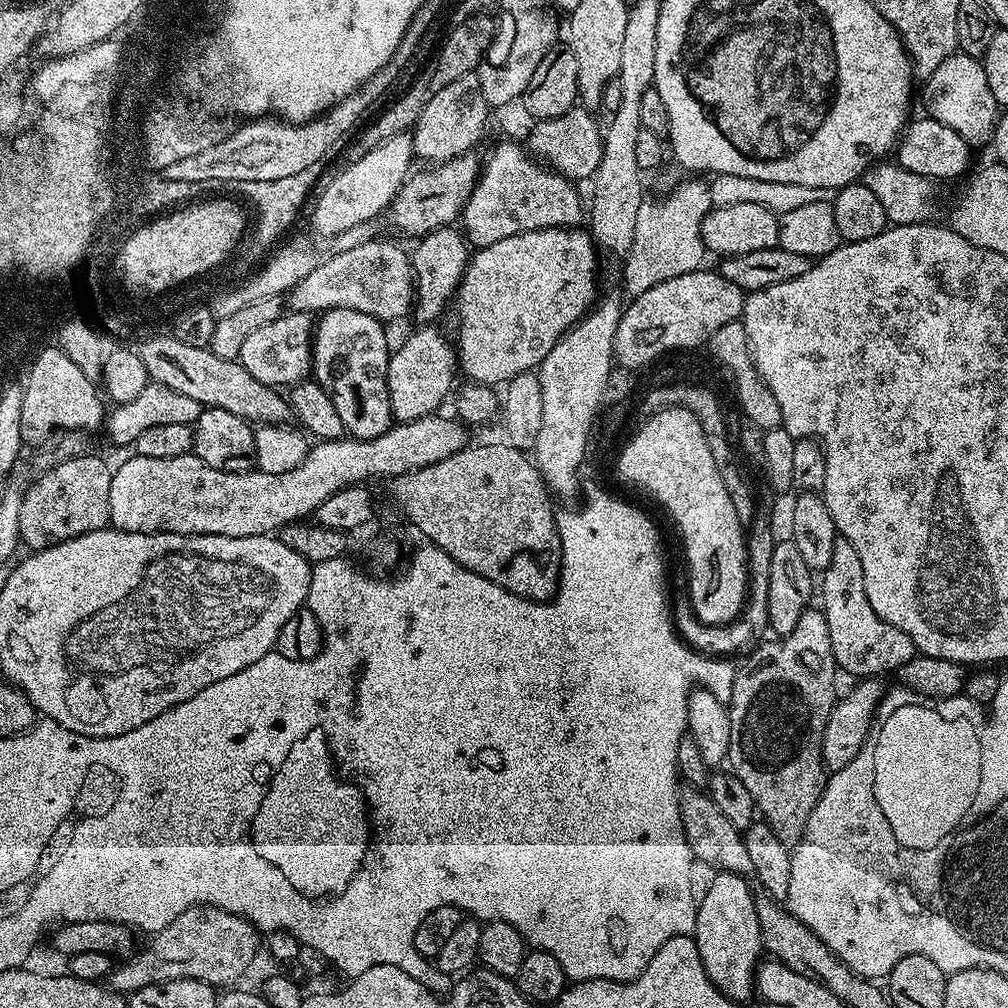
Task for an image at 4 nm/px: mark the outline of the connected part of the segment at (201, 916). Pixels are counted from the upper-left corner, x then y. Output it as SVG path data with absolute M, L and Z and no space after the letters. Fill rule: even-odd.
M210 904L187 908L174 918L174 922L170 922L170 926L155 933L149 940L152 941L145 948L143 945L134 955L113 967L110 973L112 991L131 994L151 984L171 980L201 980L213 986L232 986L251 966L256 947L262 944L258 929L250 921L240 914L230 914Z

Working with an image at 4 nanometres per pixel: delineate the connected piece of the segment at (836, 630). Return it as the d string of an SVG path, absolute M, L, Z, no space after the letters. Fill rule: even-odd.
M838 538L834 542L830 566L824 568L818 580L818 600L819 596L826 627L830 630L836 667L841 673L856 676L852 678L884 678L887 672L899 673L902 665L917 655L914 642L908 635L874 614L874 606L870 606L870 598L866 598L866 582L862 578L858 550L854 550L848 540Z

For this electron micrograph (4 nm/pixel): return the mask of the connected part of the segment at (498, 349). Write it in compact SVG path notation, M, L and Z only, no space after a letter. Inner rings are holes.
M573 226L571 228L539 228L529 232L519 232L510 238L502 238L502 242L494 242L490 246L481 248L471 253L468 261L468 269L464 277L460 279L460 286L454 297L454 308L456 304L456 336L454 335L454 347L456 359L461 373L468 375L469 381L486 384L489 386L500 386L509 382L516 375L523 372L531 372L539 369L540 363L550 354L550 350L561 340L576 323L592 311L597 299L596 292L596 252L598 245L583 227Z

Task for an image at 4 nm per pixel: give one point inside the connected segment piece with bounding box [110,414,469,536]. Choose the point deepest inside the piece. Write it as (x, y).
(183, 495)

